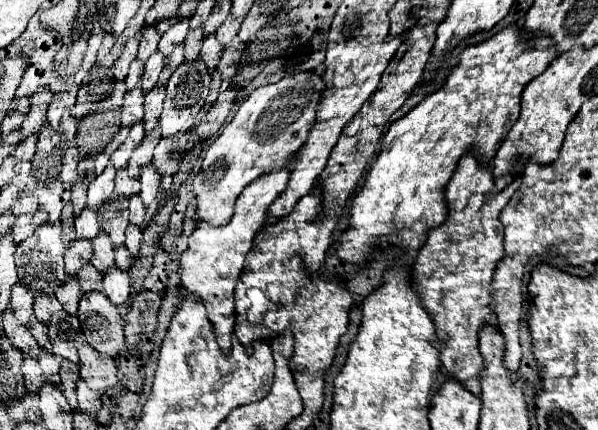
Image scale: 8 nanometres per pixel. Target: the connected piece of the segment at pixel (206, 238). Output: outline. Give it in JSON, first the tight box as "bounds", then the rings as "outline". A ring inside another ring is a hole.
{"bounds":[179,153,297,353],"outline":[[[293,153],[293,157],[289,157],[289,161],[281,169],[273,169],[273,173],[265,173],[265,177],[257,177],[253,185],[247,185],[241,197],[237,199],[235,213],[227,225],[213,227],[213,225],[199,223],[193,235],[189,237],[189,249],[181,255],[181,261],[179,261],[181,285],[189,293],[205,301],[209,319],[217,333],[217,343],[225,353],[229,353],[231,349],[231,335],[235,325],[235,285],[243,273],[245,255],[253,247],[253,237],[257,235],[257,231],[263,227],[267,219],[269,205],[285,191],[285,185],[289,181],[289,169],[293,167],[291,163],[295,159],[297,159],[297,153]]]}

